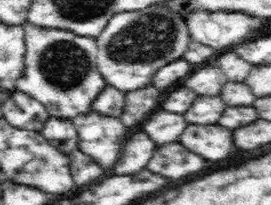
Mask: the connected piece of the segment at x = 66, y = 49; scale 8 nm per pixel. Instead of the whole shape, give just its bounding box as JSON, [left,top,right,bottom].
[16,22,108,118]

